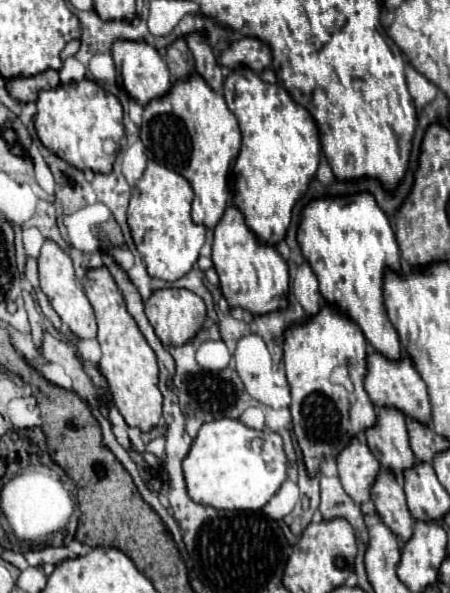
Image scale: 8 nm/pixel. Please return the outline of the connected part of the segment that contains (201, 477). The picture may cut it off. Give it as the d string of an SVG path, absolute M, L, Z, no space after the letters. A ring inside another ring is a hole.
M238 419L204 423L184 459L184 477L192 501L216 509L254 511L262 509L286 481L286 455L282 437L274 431L250 429Z

